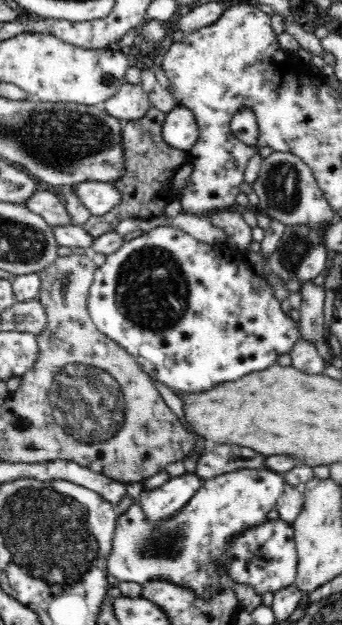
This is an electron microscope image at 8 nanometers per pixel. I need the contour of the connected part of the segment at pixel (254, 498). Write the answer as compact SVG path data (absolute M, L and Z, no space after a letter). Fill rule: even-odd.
M264 467L223 473L205 480L191 500L171 518L150 526L140 508L142 482L125 484L127 495L135 503L117 519L113 549L107 557L107 572L119 582L142 584L167 579L193 589L197 595L210 597L221 591L216 569L222 569L224 551L238 533L267 520L266 515L277 504L285 485L282 473ZM207 587L217 587L217 590L210 592Z

